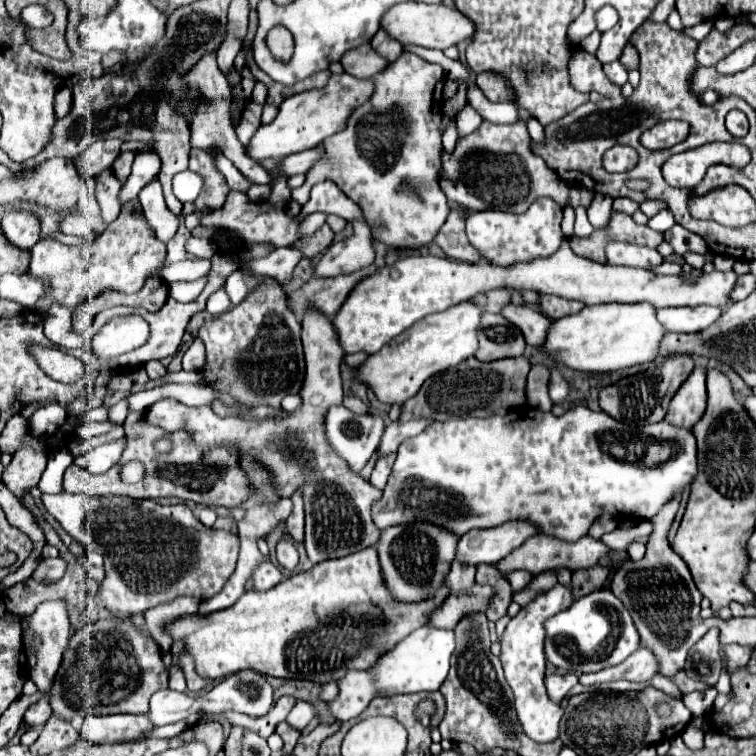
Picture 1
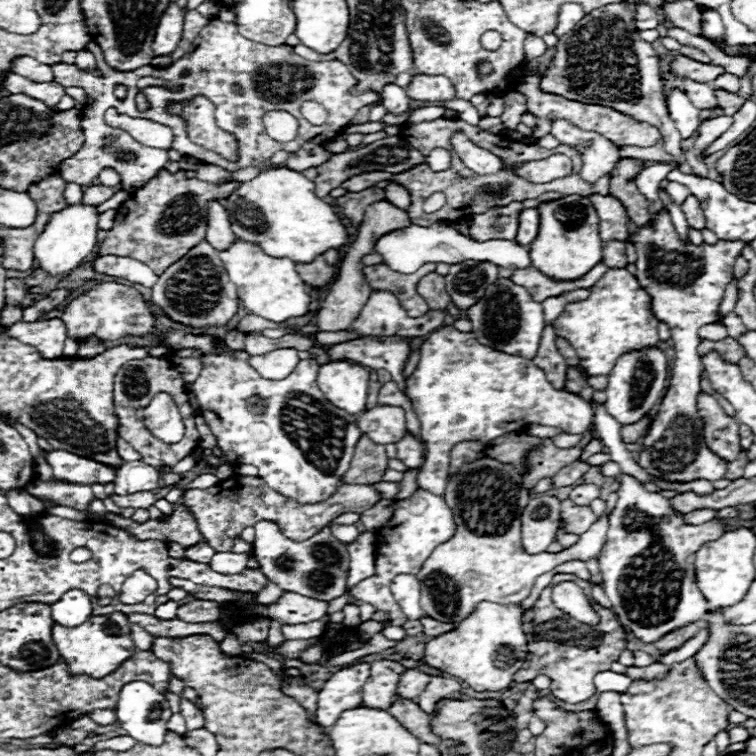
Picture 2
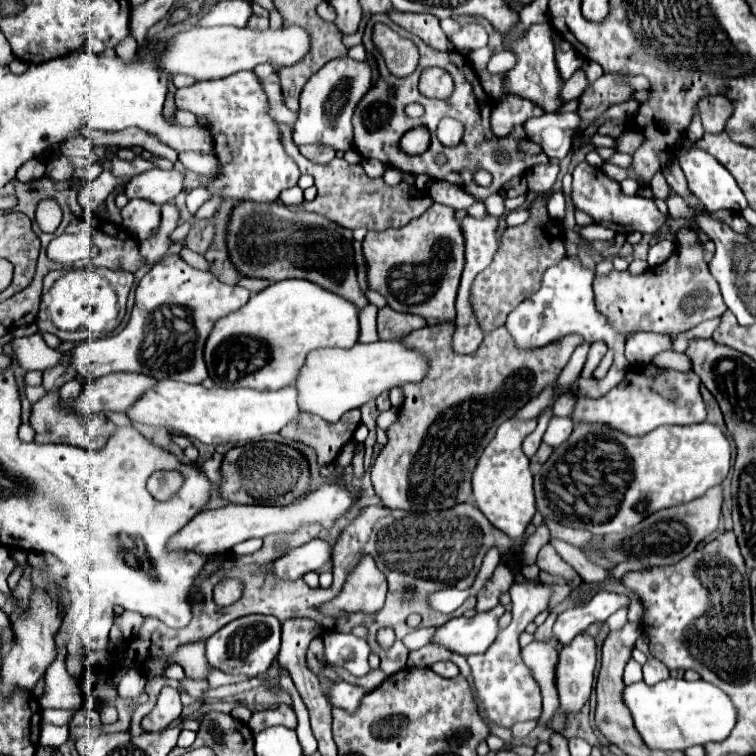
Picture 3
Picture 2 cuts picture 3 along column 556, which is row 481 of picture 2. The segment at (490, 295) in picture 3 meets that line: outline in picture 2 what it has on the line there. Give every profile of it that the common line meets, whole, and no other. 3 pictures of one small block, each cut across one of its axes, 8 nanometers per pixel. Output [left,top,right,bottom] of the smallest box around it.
[184,476,380,552]

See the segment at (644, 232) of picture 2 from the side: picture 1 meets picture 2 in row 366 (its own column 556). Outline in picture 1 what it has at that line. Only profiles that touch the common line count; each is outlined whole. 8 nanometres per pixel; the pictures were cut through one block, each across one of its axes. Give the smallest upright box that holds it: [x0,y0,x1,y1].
[544,674,578,702]

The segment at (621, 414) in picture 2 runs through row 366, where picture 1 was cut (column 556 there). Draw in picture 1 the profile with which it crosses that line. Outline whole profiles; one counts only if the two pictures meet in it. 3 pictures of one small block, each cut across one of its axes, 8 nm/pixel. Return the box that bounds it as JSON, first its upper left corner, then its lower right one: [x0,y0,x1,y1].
[544,588,640,676]

